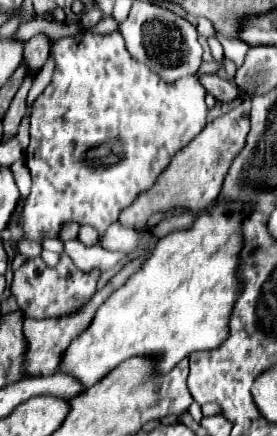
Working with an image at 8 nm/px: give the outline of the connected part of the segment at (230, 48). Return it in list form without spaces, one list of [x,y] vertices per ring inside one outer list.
[[[216,33],[214,37],[222,43],[222,47],[224,47],[224,57],[230,59],[230,61],[234,61],[236,67],[240,67],[240,63],[244,61],[244,55],[246,55],[246,51],[248,51],[248,45],[246,45],[244,41],[240,41],[240,39],[230,39],[230,37],[224,37],[224,35],[220,35],[220,33]]]

